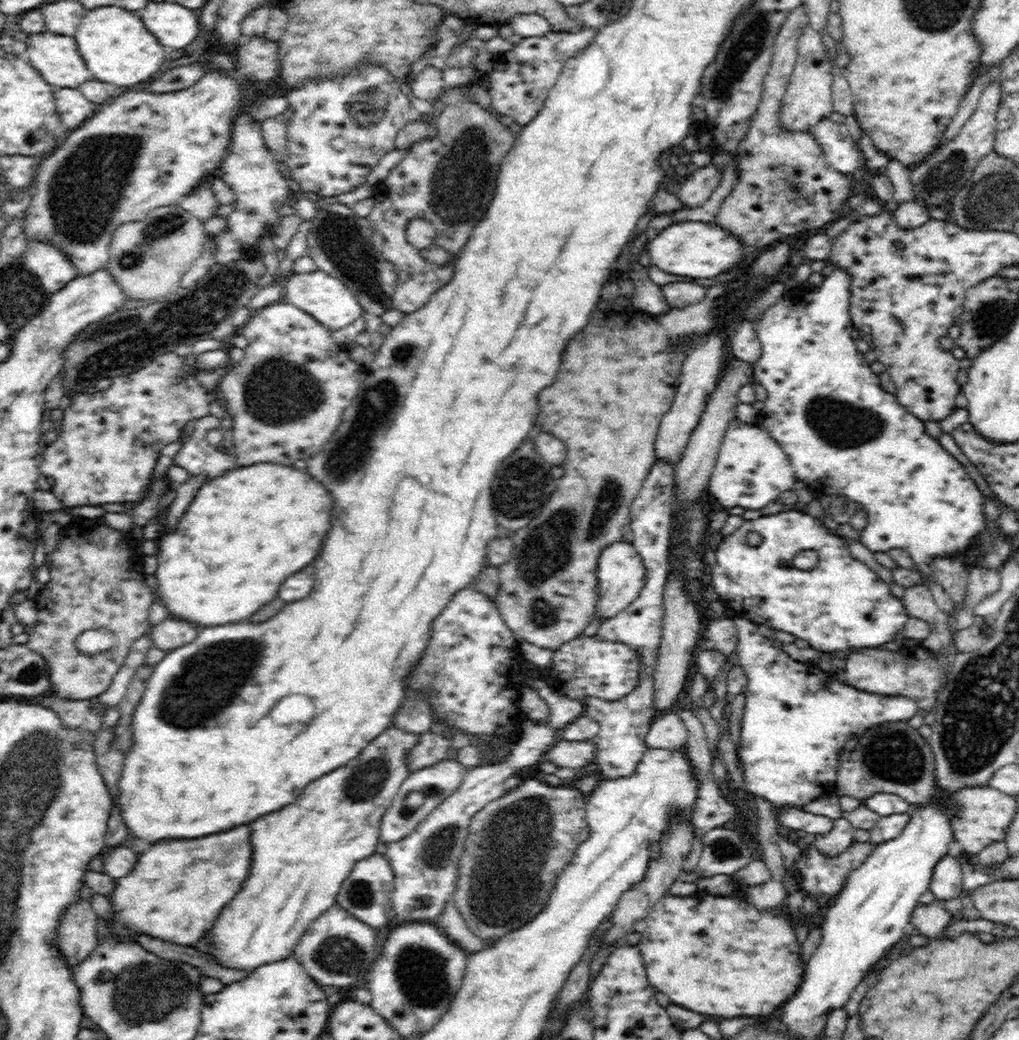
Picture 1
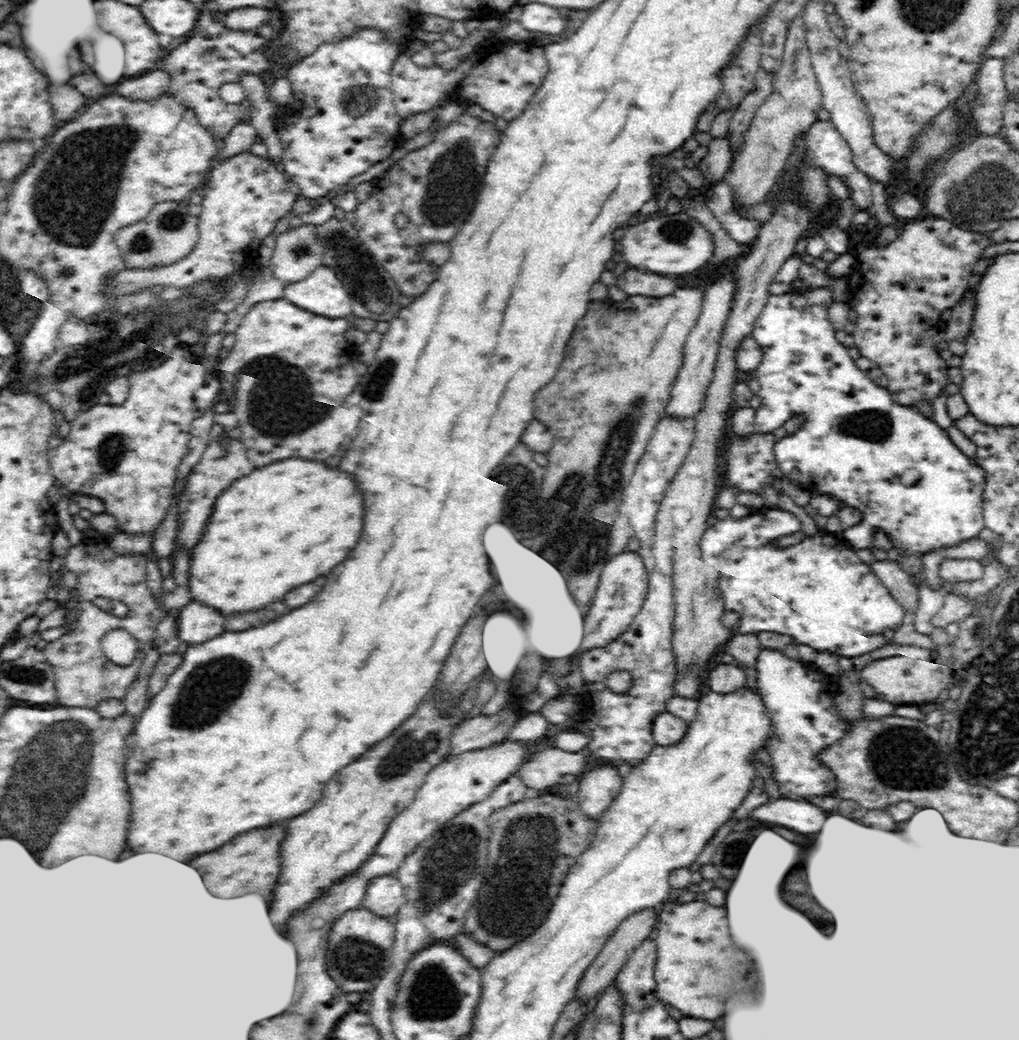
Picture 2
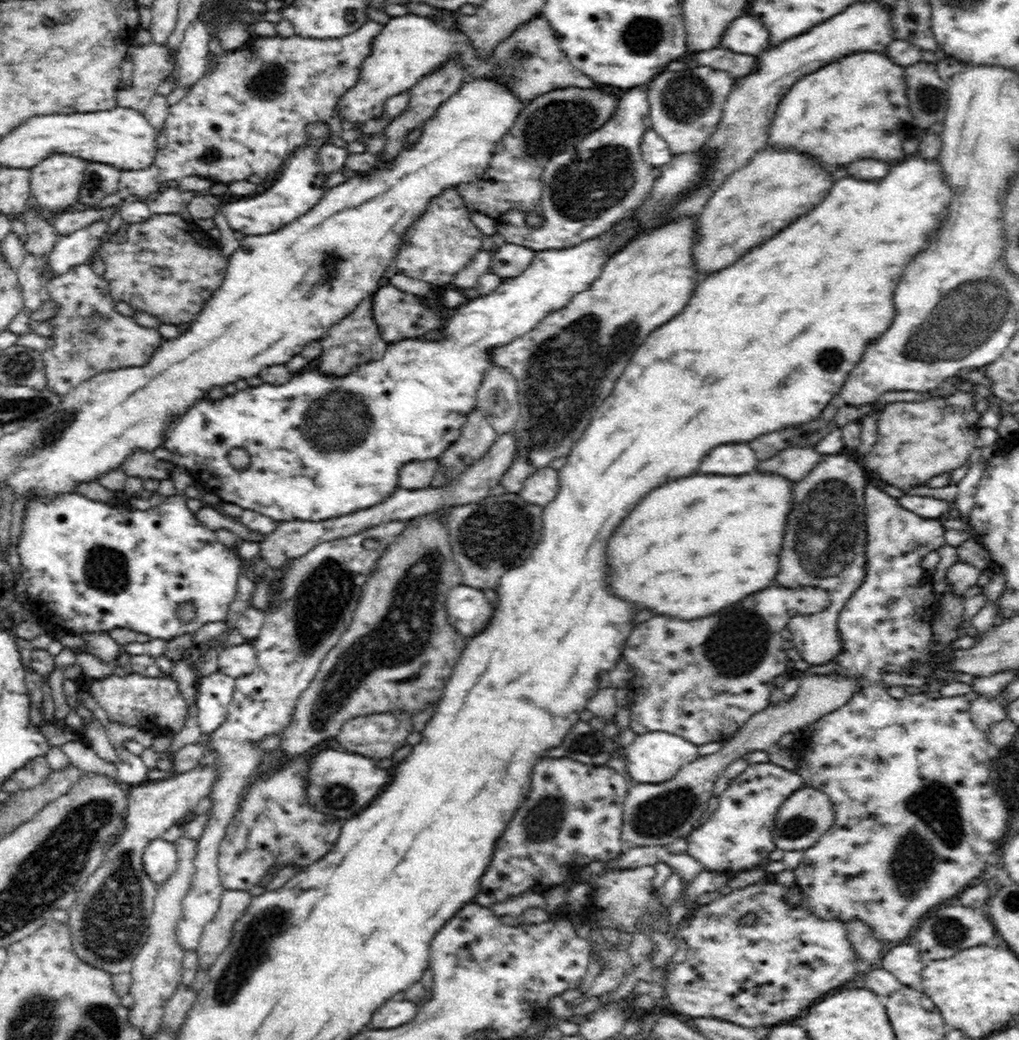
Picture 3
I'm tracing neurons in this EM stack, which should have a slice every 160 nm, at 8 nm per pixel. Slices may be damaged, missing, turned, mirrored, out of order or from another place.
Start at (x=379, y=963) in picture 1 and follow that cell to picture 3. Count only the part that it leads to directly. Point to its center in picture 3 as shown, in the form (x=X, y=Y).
(x=619, y=32)

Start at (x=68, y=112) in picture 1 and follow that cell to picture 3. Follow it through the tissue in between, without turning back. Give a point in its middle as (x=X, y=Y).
(x=904, y=960)

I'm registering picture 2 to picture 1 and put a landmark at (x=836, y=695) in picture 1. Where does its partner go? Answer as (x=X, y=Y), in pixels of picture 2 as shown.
(x=847, y=699)

